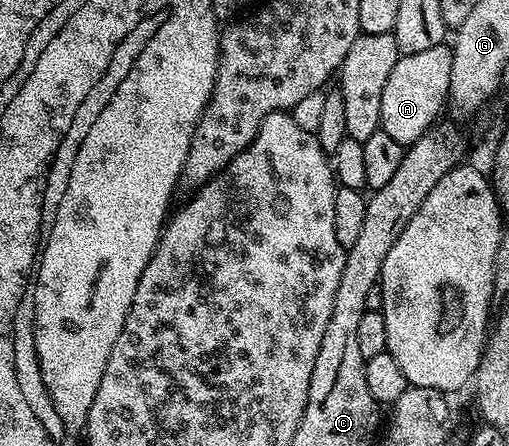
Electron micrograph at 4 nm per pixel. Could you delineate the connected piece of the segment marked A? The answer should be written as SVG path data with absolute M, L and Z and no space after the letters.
M445 43L438 47L430 47L426 51L414 51L414 55L402 55L394 63L394 71L390 71L390 79L386 79L386 87L382 90L382 111L380 112L380 128L386 131L386 135L398 139L398 143L405 147L413 145L418 139L422 139L422 135L426 135L428 129L433 128L441 120L440 112L443 111L444 105L449 104L448 92L450 91L450 67L452 66L452 46Z

